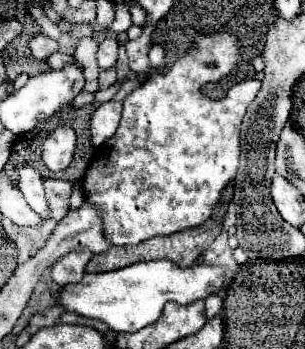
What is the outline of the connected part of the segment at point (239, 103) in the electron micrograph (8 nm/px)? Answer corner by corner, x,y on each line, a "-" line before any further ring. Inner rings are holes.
216,33
216,35
198,35
194,41
192,41
192,49
188,53
184,53
184,57
178,59
178,63
166,71
166,73
152,73
150,79
140,85
138,89
134,89
122,103
122,119
120,119
120,125
116,129
116,133
100,147
100,155
94,157
94,161
90,163
86,175
84,175
84,193
86,193
86,201
90,205
94,205
100,213
102,213
102,227
104,227
104,237
110,245
116,245
116,247
124,247
124,245
138,245
146,239
152,239
152,237
158,237
158,235
172,235
172,233
178,233
178,231
184,231
184,229
192,229
192,227
198,227
202,225
210,215
212,215
212,207
216,205
218,197
220,197
220,191
234,179
236,175
236,169
238,169
238,159
240,159
240,125
242,125
242,119
246,115
246,109
248,105
254,101
258,89
260,89
260,81
258,79
244,79
236,85
216,85
216,97
208,97
204,95
201,89
206,83
218,81
222,77
226,77
240,61
238,37
234,33

